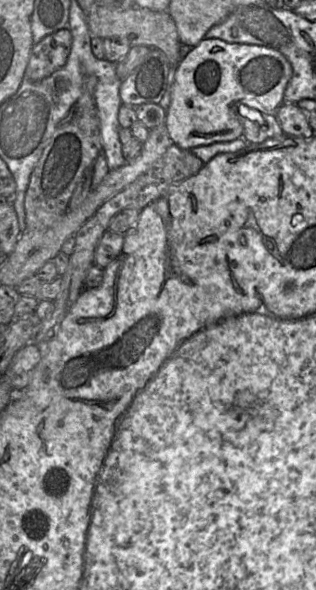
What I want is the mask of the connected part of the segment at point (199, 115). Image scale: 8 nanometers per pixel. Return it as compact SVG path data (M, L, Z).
M205 37L181 60L169 88L170 106L165 125L171 139L180 148L191 150L241 138L243 124L235 112L237 104L276 114L284 103L284 92L292 73L290 62L277 50Z

